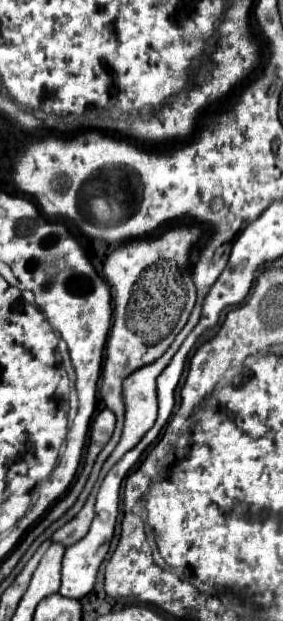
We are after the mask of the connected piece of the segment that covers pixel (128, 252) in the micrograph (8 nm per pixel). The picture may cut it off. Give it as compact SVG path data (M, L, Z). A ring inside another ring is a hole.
M183 226L165 232L157 240L135 240L115 248L103 266L103 274L113 286L115 294L115 318L107 342L105 366L101 378L101 398L105 406L115 412L117 426L107 446L101 450L95 468L101 468L101 464L113 452L113 448L121 438L123 416L125 416L123 380L135 370L161 358L191 316L191 310L195 306L195 284L191 280L187 258L191 246L197 242L199 236L201 236L199 228ZM163 306L165 306L165 320L163 320Z

